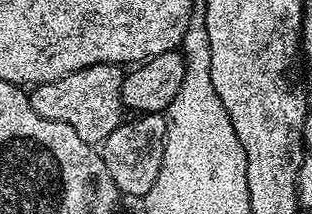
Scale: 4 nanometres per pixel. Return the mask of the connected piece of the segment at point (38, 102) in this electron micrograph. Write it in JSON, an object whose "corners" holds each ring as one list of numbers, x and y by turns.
{"corners":[[90,65,73,75,34,86,29,93,31,109,37,111,39,117,69,123,85,143,98,146,125,120,125,106,121,99,124,76,124,70,117,65]]}

